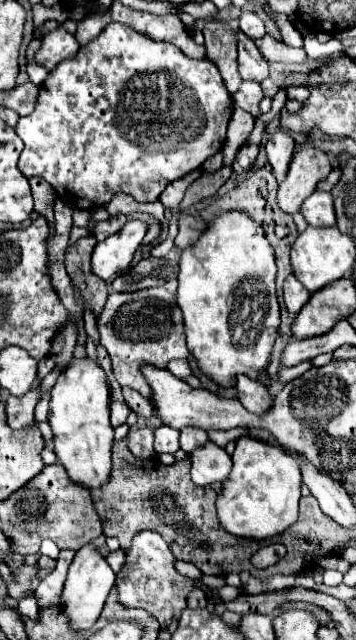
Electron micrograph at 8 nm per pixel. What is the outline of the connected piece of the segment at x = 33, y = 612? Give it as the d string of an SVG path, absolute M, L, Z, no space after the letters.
M34 593L22 598L18 602L18 609L21 614L28 616L32 620L38 620L38 606Z

